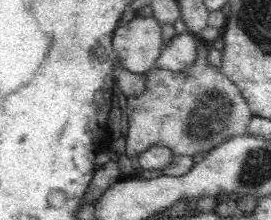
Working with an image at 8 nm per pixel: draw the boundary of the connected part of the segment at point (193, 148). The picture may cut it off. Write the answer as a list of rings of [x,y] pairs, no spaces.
[[[195,31],[193,40],[196,56],[188,66],[172,71],[152,65],[142,74],[143,90],[126,96],[128,136],[124,152],[127,156],[138,156],[155,143],[170,147],[174,155],[196,155],[211,151],[231,137],[247,134],[247,126],[254,115],[244,92],[223,67],[210,63],[213,43]]]

